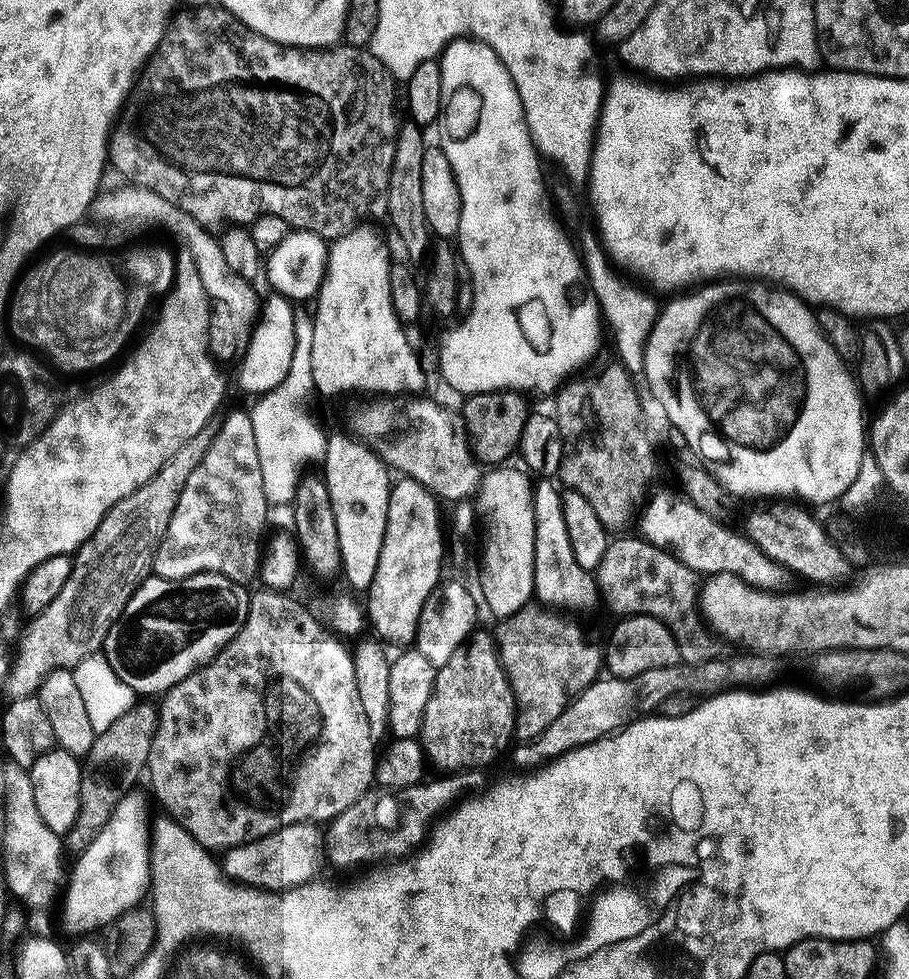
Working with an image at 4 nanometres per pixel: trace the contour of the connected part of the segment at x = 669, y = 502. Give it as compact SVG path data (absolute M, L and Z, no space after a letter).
M660 492L654 495L650 502L645 506L644 512L640 518L639 533L643 539L648 540L656 548L665 552L671 552L686 566L700 576L716 575L718 573L730 573L736 577L742 578L748 584L754 584L757 588L763 588L765 591L779 589L780 584L788 578L787 571L780 564L775 563L769 558L755 543L741 533L736 534L728 530L721 521L710 518L708 514L703 514L692 503L683 498L677 498L670 492Z

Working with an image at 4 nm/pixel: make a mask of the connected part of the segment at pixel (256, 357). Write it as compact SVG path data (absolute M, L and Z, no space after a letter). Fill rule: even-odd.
M272 294L272 297L260 308L260 321L252 328L252 337L242 348L240 362L240 388L244 392L263 394L272 392L286 378L290 370L290 362L294 358L294 314L296 308L287 296Z

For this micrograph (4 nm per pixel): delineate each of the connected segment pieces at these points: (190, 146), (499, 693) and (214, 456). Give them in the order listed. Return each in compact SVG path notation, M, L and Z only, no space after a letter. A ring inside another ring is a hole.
M222 7L196 8L193 12L180 10L173 15L163 40L138 81L132 112L131 108L125 111L115 127L110 141L110 164L128 179L129 185L145 188L166 198L166 202L174 202L174 206L190 214L190 218L194 218L205 229L216 228L219 224L250 226L259 216L274 214L288 223L289 229L313 232L325 242L331 242L357 227L363 221L360 219L371 208L380 213L385 211L384 196L388 193L398 133L396 88L397 81L392 79L386 66L382 66L382 62L378 62L370 50L347 46L321 50L288 48L262 34L251 32L242 21L234 18L234 14Z
M473 631L464 644L450 654L450 659L437 667L434 690L426 704L426 714L422 714L418 739L424 747L424 755L431 763L433 760L438 767L445 768L448 774L460 774L465 771L463 768L484 768L494 763L504 751L504 755L509 751L514 740L516 699L500 661L493 633L480 631Z
M247 411L232 412L221 422L220 429L216 432L216 437L211 437L211 439L208 440L208 448L204 452L204 457L198 462L198 466L194 466L190 478L186 478L184 488L180 491L180 497L174 506L174 512L168 523L166 534L160 542L160 547L156 550L156 558L154 561L155 575L161 576L163 580L181 580L182 578L193 576L199 572L217 572L226 578L230 578L241 586L247 585L247 580L255 581L260 570L260 562L262 559L260 535L264 532L264 523L268 520L268 511L270 511L270 505L266 498L266 494L262 490L262 470L260 469L260 463L258 462L258 446L254 442L254 422Z

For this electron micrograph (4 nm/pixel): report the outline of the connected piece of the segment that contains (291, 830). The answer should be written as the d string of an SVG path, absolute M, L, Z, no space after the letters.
M315 823L291 824L277 832L266 834L257 840L251 840L248 844L239 844L237 848L227 849L223 853L222 872L229 881L249 889L267 890L272 894L279 894L289 888L297 888L300 884L307 884L313 879L312 876L322 864L322 832Z

